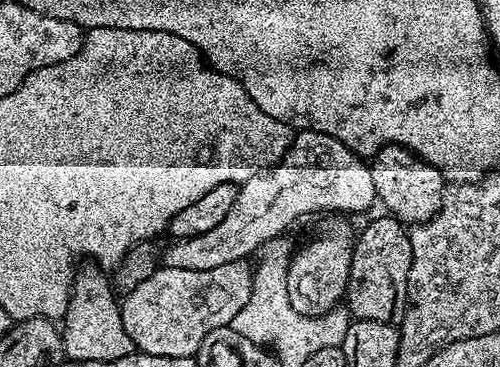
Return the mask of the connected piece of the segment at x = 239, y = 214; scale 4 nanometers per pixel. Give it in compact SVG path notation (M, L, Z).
M303 129L290 140L289 150L277 164L269 169L262 169L251 179L240 182L235 204L220 221L219 227L203 231L203 235L172 240L169 243L171 245L164 246L161 263L166 269L179 267L179 271L209 269L210 266L221 265L222 262L233 262L234 259L255 254L257 247L278 240L288 225L295 224L300 217L305 217L308 213L365 213L372 205L377 204L375 182L371 180L366 158L353 153L351 147L339 143L339 139L331 135L323 135L314 129Z

